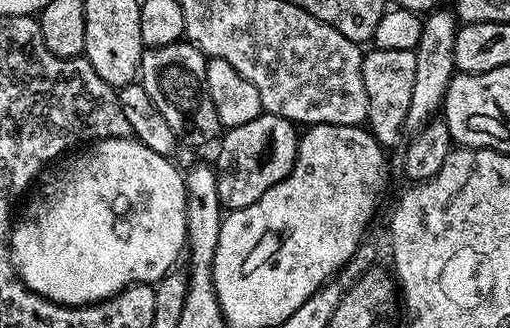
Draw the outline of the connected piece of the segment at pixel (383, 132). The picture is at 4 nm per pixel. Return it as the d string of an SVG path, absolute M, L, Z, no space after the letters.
M370 48L361 58L361 66L363 67L363 87L367 87L367 103L369 104L367 128L381 146L390 147L389 145L396 143L397 136L402 136L407 107L411 107L411 87L415 84L415 52Z

